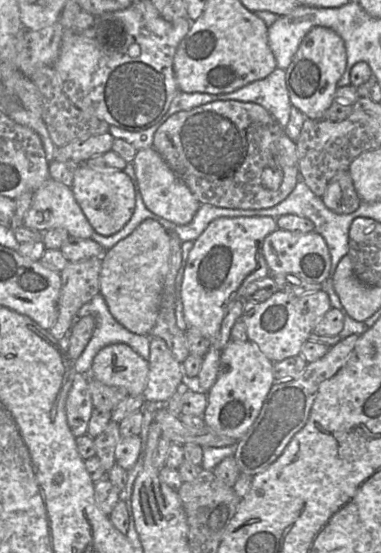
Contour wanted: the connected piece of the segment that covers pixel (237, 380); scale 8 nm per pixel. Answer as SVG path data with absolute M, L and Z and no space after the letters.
M229 341L220 351L219 373L213 386L207 392L208 403L202 415L207 427L218 434L241 438L255 422L264 401L276 379L274 362L270 361L249 341Z

